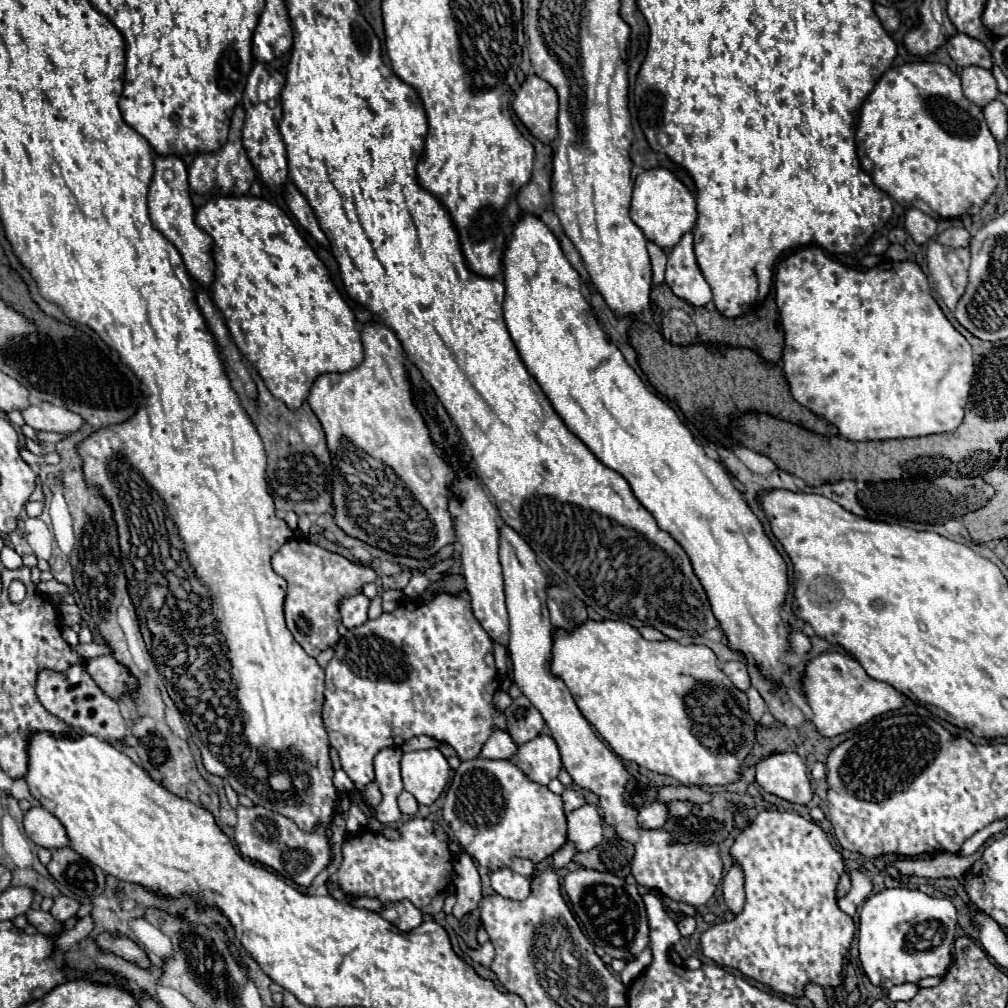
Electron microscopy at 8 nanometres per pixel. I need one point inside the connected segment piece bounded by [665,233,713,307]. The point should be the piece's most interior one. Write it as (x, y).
(683, 275)

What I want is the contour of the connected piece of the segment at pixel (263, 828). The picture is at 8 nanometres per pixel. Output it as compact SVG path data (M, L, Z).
M239 805L237 807L237 825L235 825L235 843L245 857L255 859L267 867L273 867L279 875L295 881L297 885L309 887L311 881L329 863L327 827L329 825L321 823L313 831L303 831L289 817L267 811L265 807Z

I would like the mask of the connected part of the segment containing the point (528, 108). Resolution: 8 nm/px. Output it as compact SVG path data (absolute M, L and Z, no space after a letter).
M529 75L523 81L521 91L515 95L513 111L541 143L553 143L557 139L557 91L539 75Z

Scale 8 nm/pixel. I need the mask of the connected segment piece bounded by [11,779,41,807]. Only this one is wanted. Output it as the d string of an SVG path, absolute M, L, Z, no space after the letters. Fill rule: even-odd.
M15 779L13 781L13 789L11 789L11 795L17 799L17 801L21 801L21 799L27 799L33 807L41 807L41 803L29 793L29 787L27 787L27 783L23 781L23 779Z

